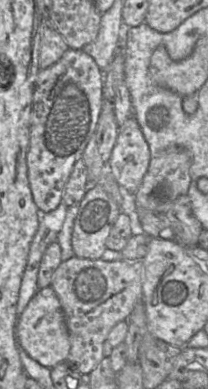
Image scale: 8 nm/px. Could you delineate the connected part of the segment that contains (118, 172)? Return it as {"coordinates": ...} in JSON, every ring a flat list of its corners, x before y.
{"coordinates":[[131,115,119,127,108,165,119,186,135,194,147,173,152,155,137,120]]}

